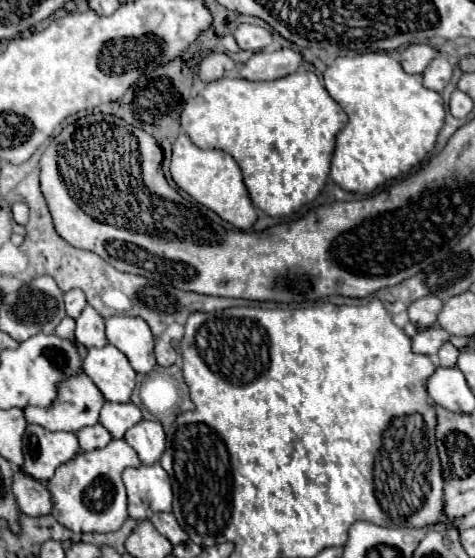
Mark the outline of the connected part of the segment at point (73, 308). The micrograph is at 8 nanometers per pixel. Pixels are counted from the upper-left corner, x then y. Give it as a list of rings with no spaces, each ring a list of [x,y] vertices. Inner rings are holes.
[[[71,289],[65,293],[65,311],[69,317],[77,319],[85,305],[87,305],[87,301],[85,301],[85,293],[81,289]]]

